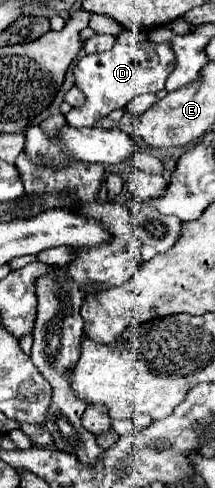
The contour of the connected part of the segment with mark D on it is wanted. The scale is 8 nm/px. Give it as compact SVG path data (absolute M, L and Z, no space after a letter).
M122 30L116 38L116 44L106 52L86 54L74 68L74 82L84 92L86 102L78 108L72 108L66 114L68 124L78 126L96 126L96 122L108 116L116 108L126 108L126 104L138 94L152 92L164 88L166 78L176 66L176 56L170 44L156 44L148 40L146 32Z

